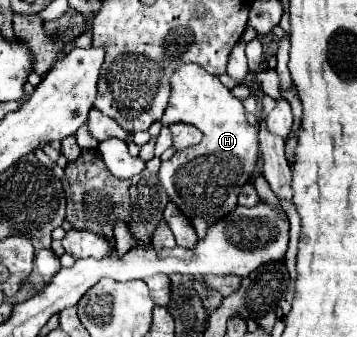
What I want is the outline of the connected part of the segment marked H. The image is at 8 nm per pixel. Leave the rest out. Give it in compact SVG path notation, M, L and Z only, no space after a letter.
M184 63L172 75L172 95L162 125L178 121L190 123L204 133L204 139L196 147L176 151L172 159L160 165L158 177L170 201L174 201L192 221L198 237L204 237L208 225L236 207L236 197L242 185L256 173L258 129L248 125L244 113L242 101L238 101L218 77L206 73L200 65Z

